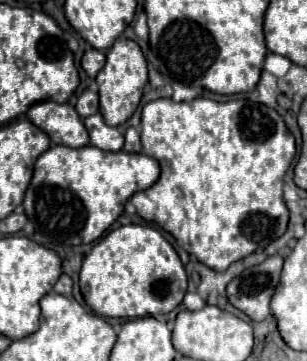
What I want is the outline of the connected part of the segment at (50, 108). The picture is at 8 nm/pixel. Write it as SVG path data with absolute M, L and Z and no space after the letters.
M51 100L37 102L27 110L27 116L37 128L47 132L53 144L63 144L69 148L89 144L89 134L83 126L83 120L71 104L57 104Z

